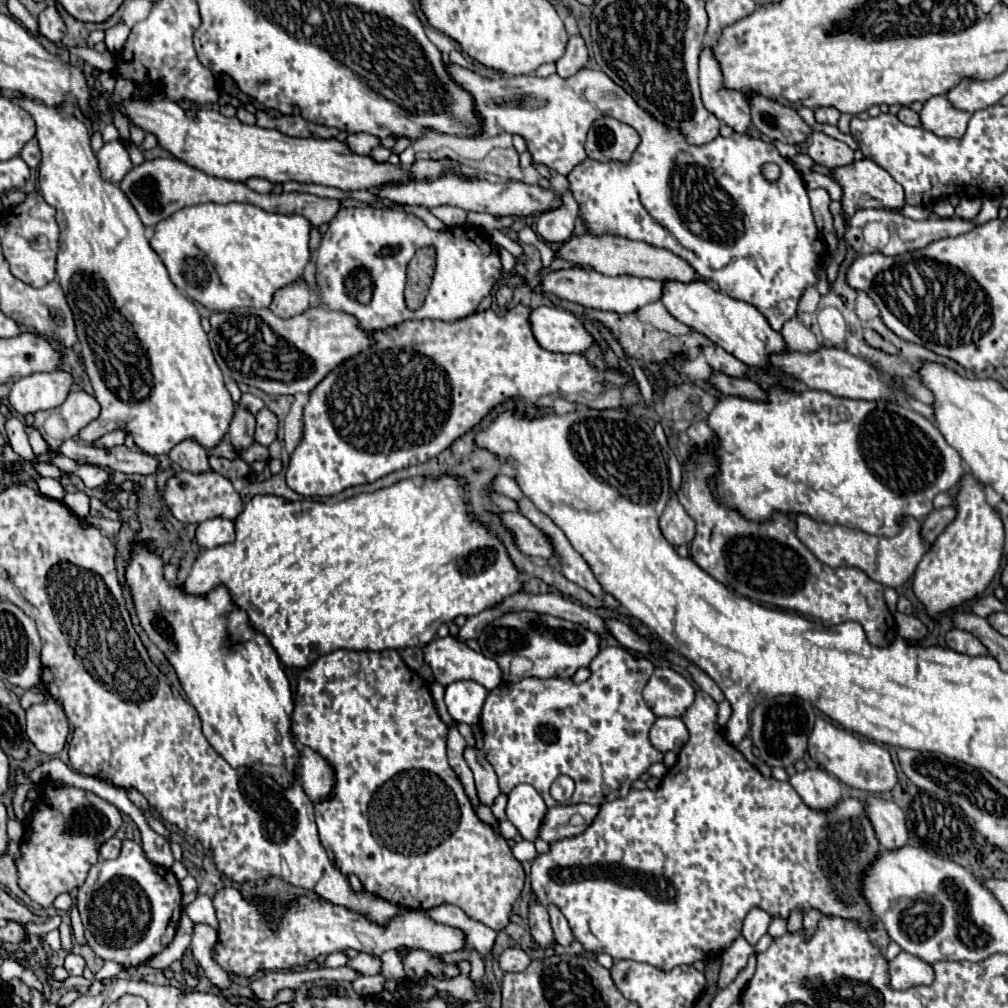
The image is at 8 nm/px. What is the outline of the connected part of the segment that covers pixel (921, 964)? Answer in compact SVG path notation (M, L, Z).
M902 950L894 960L888 962L888 976L890 988L908 990L912 986L930 984L934 980L934 970L928 962Z

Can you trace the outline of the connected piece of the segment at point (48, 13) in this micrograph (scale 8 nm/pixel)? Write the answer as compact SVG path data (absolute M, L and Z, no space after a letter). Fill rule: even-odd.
M48 6L44 12L40 12L38 28L50 42L60 42L66 34L66 26L54 6Z

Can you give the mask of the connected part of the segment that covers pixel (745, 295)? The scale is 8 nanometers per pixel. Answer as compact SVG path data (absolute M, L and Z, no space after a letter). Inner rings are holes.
M458 64L448 66L448 70L452 78L474 96L476 110L484 120L482 138L502 134L502 130L508 134L520 134L526 138L534 162L546 164L558 174L568 176L572 194L576 202L580 202L580 212L590 232L608 232L630 240L644 240L652 246L674 252L676 256L690 262L704 280L716 282L724 294L756 306L774 330L780 330L786 320L794 318L796 304L804 288L818 282L814 268L824 252L824 242L818 240L818 230L800 174L794 170L790 160L778 154L772 144L750 138L748 134L734 132L730 138L718 136L704 146L688 146L680 132L656 122L632 100L630 94L626 94L618 84L614 84L604 72L598 70L582 68L578 74L566 80L558 74L548 78L514 76L510 80L496 80L474 74ZM604 116L612 116L632 126L640 134L642 142L628 164L602 164L596 160L586 160L586 134L592 122ZM766 162L776 162L782 170L782 176L776 184L766 182L760 172L762 164Z

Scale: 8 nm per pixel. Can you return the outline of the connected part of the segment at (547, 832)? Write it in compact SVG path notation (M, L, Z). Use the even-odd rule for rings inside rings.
M566 804L566 806L550 808L540 830L540 838L546 842L556 842L556 840L566 840L568 836L580 836L580 832L584 832L584 828L592 824L596 812L600 812L600 806L592 806L592 804ZM574 814L584 816L586 824L570 826L570 818Z

